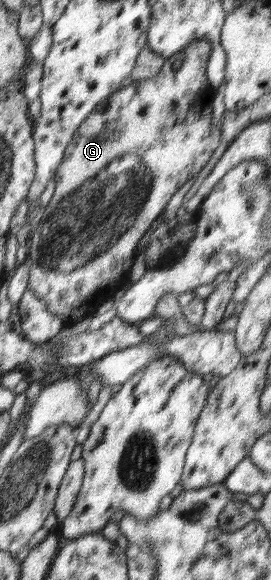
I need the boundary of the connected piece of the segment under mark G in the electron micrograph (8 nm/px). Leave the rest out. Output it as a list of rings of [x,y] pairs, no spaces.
[[[200,39],[190,45],[186,45],[178,53],[169,56],[162,65],[160,72],[149,79],[132,81],[128,86],[119,88],[108,98],[96,105],[96,108],[86,117],[83,123],[74,134],[74,138],[66,145],[64,158],[58,165],[57,171],[53,176],[55,180],[55,191],[51,201],[44,207],[44,214],[38,224],[35,224],[29,231],[29,283],[27,288],[37,294],[47,306],[47,309],[61,318],[67,326],[78,322],[82,318],[95,315],[97,308],[108,299],[112,299],[114,294],[124,288],[129,282],[130,270],[136,258],[138,242],[151,230],[152,222],[163,213],[172,195],[208,162],[208,159],[216,150],[220,138],[222,138],[221,121],[217,127],[212,127],[212,100],[215,95],[216,87],[208,82],[206,74],[207,60],[212,52],[211,42]]]

